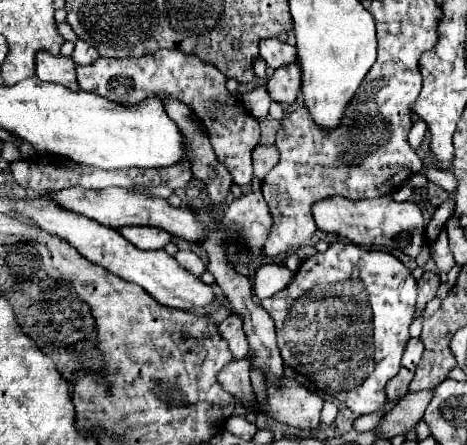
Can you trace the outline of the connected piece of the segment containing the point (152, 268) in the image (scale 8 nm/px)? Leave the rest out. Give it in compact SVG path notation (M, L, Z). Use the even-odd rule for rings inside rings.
M41 199L27 201L27 203L17 203L17 213L21 213L21 217L33 221L41 229L63 237L67 243L71 243L91 263L103 265L109 273L115 273L125 281L141 285L161 305L191 311L195 307L207 307L207 305L217 301L217 295L215 295L211 285L203 283L199 277L185 271L175 261L175 257L171 257L163 249L157 249L157 251L135 249L135 245L131 245L129 241L123 241L123 237L115 229L107 229L105 225L99 225L99 223L91 221L89 217L63 213L63 209L55 209L55 205L47 205Z

